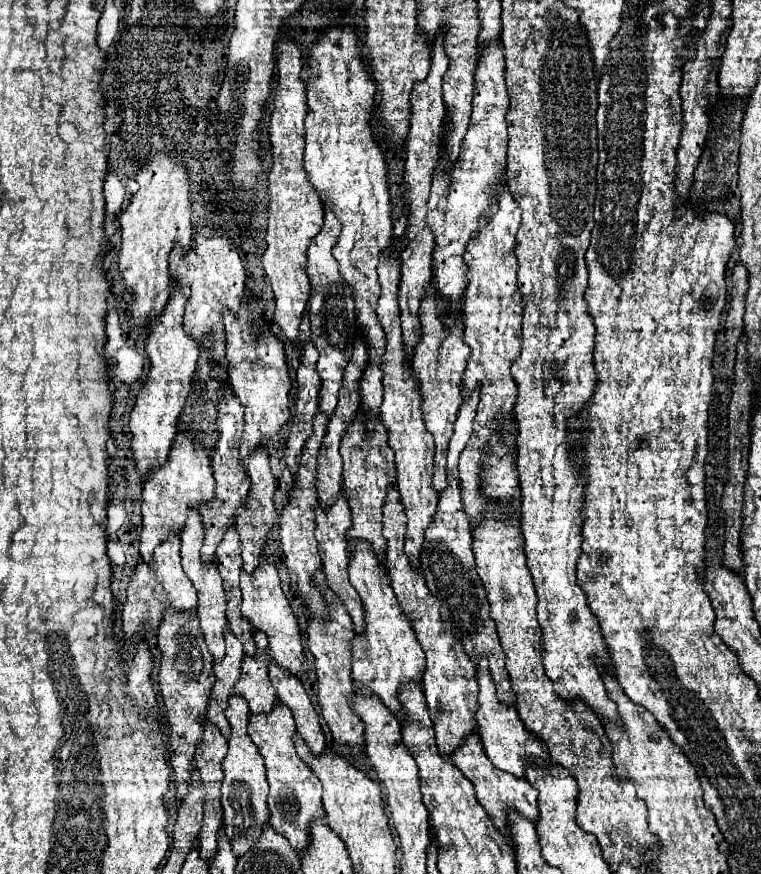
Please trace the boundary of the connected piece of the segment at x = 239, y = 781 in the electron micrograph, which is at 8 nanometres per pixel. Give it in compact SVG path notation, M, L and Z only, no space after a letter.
M232 695L228 699L226 707L226 719L230 723L230 739L228 739L228 753L222 759L222 769L224 769L224 781L222 781L222 807L224 807L224 825L226 833L232 841L234 855L242 855L252 845L258 841L262 833L264 821L270 817L268 813L268 781L266 781L266 771L264 771L264 759L258 751L258 747L248 739L246 727L248 727L248 715L250 709L246 705L244 697Z

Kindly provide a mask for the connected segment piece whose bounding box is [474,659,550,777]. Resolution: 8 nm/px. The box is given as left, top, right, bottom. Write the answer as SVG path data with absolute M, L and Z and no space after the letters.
M486 659L478 661L478 669L476 669L476 679L478 679L478 711L474 715L476 723L478 723L478 733L482 737L482 745L484 751L488 755L488 759L492 761L494 767L508 771L516 777L524 777L526 767L530 767L530 761L526 757L538 757L542 761L548 761L548 749L546 745L524 727L524 723L520 721L518 713L514 707L504 705L496 699L496 687L492 683L492 677L488 673L488 665Z

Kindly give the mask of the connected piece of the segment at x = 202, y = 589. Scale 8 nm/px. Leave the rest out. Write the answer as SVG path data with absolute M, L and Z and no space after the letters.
M190 509L188 511L188 519L184 523L184 529L180 533L182 537L182 549L180 549L180 555L182 555L182 567L184 567L184 573L190 577L190 581L194 583L196 591L198 591L198 615L200 615L200 627L204 631L204 639L210 647L210 653L214 655L214 659L222 659L222 653L224 653L224 627L226 627L226 595L224 595L224 587L222 587L222 577L218 573L218 567L216 567L216 561L212 563L204 563L202 557L200 557L200 547L202 547L202 541L204 541L204 523L202 523L202 517L196 509Z

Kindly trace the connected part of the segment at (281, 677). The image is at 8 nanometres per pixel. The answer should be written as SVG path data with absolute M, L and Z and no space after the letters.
M270 661L270 683L276 689L276 697L290 707L294 721L296 721L296 731L298 735L306 741L306 745L310 749L314 749L314 753L322 753L326 747L324 741L324 733L322 727L318 723L318 715L316 709L310 703L310 697L302 685L302 681L298 677L294 677L290 671L280 669L274 661Z

